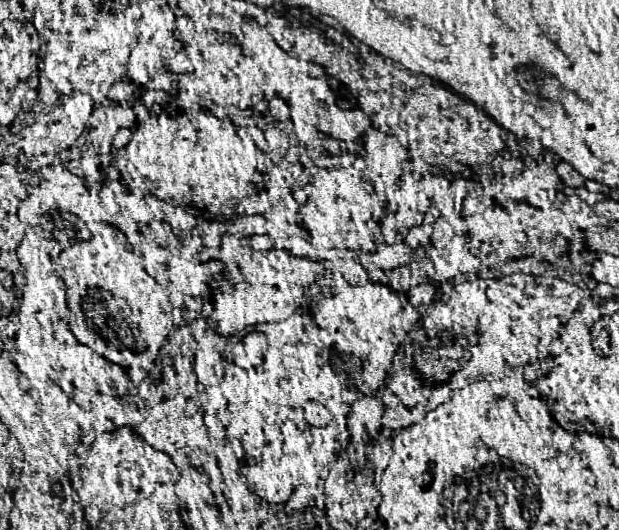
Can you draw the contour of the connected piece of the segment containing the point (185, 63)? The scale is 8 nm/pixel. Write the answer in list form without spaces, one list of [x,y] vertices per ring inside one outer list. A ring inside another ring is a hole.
[[[179,50],[174,53],[174,56],[170,58],[168,62],[168,68],[176,74],[190,73],[192,71],[192,65],[185,54],[182,54],[182,50]]]

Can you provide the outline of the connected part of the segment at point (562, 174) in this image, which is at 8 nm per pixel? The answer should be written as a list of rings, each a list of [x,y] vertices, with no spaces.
[[[560,160],[560,162],[556,164],[556,176],[560,178],[562,184],[566,184],[566,186],[570,186],[570,188],[578,188],[578,186],[582,186],[582,182],[584,182],[584,178],[582,178],[568,162],[564,162],[564,160]]]

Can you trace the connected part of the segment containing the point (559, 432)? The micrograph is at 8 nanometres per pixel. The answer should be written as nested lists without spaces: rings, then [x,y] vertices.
[[[554,428],[554,430],[550,432],[550,444],[554,446],[556,452],[566,452],[566,450],[572,448],[574,438],[572,438],[572,434],[566,432],[564,428]]]

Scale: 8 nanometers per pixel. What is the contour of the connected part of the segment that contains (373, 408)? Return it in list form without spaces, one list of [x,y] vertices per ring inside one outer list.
[[[364,396],[358,402],[354,402],[354,406],[350,406],[346,422],[356,442],[366,442],[382,430],[382,410],[382,402],[378,402],[372,396]]]

